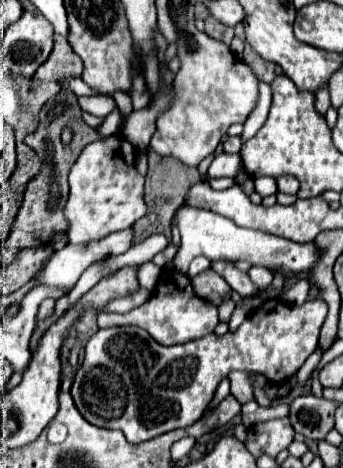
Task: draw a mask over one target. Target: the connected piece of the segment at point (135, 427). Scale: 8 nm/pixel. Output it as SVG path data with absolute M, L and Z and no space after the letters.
M319 299L307 301L299 307L279 303L273 307L261 307L251 315L247 315L243 325L235 333L225 333L223 337L207 335L171 347L159 345L141 327L129 325L129 327L101 329L89 339L83 365L75 373L71 385L75 407L77 411L81 411L85 421L93 423L95 427L119 429L133 445L149 441L173 429L189 427L205 415L205 409L211 403L217 385L221 383L221 379L225 379L229 371L247 371L255 375L265 375L267 379L273 379L273 385L281 385L289 377L293 377L295 371L301 369L305 359L317 349L319 329L325 321L325 315L327 315L327 305Z

